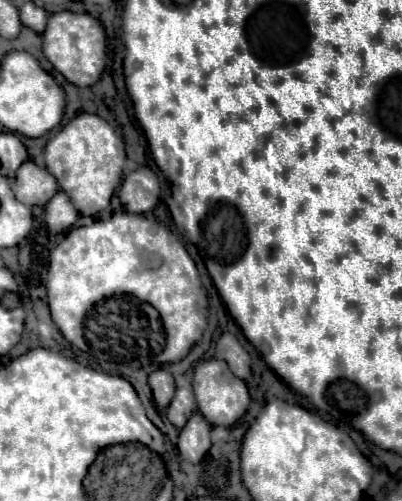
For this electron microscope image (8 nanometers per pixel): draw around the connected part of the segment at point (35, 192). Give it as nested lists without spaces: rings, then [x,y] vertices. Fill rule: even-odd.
[[[26,161],[18,167],[16,189],[22,195],[20,199],[26,205],[44,207],[50,201],[50,197],[54,197],[54,193],[58,193],[58,183],[46,169],[38,167],[32,161]]]

